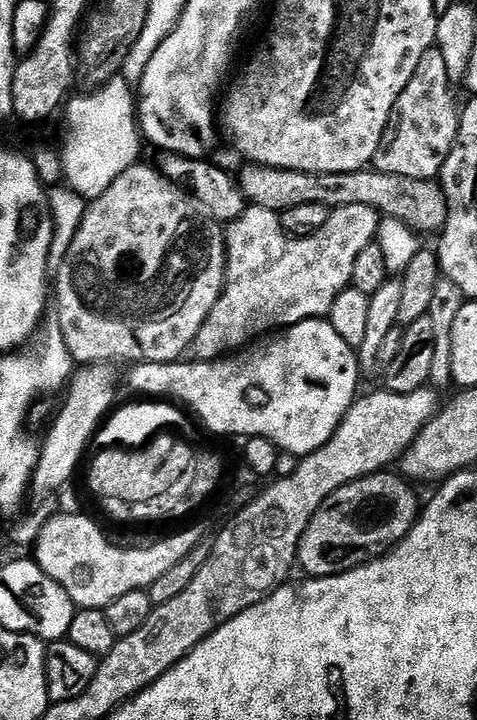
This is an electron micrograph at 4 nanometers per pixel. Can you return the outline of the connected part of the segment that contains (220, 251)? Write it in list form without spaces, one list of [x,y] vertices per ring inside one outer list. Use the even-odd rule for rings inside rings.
[[[143,162],[133,164],[122,178],[114,181],[114,186],[106,190],[96,200],[87,205],[87,212],[82,218],[80,229],[74,235],[74,242],[67,251],[66,260],[62,262],[58,269],[58,277],[54,280],[54,300],[60,303],[60,309],[57,310],[55,319],[64,332],[64,341],[70,350],[73,361],[77,365],[87,366],[91,363],[113,362],[112,360],[132,360],[131,362],[148,363],[162,362],[175,363],[179,361],[186,348],[191,349],[196,343],[198,330],[204,325],[204,322],[214,302],[220,297],[222,287],[222,257],[226,252],[226,232],[219,223],[216,223],[212,217],[192,198],[191,195],[179,183],[172,183],[155,167],[147,168]],[[100,228],[108,228],[100,236]]]

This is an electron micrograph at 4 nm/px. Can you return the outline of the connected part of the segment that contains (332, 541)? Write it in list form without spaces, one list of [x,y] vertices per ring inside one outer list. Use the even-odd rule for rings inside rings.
[[[381,470],[352,480],[318,506],[298,549],[298,564],[304,567],[305,577],[341,576],[352,568],[379,560],[405,540],[420,519],[422,500],[420,504],[412,489],[415,487],[403,475],[393,472]]]

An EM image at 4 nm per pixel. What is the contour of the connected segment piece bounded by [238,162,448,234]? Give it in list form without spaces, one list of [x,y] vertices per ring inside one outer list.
[[[248,162],[239,169],[238,187],[251,207],[265,208],[277,214],[290,210],[293,206],[321,204],[331,210],[342,205],[362,204],[375,209],[381,217],[400,219],[420,234],[439,233],[448,217],[439,183],[418,178],[402,178],[398,174],[375,170],[346,174],[310,174]]]

